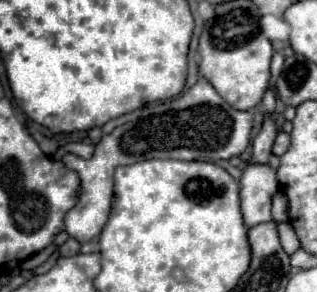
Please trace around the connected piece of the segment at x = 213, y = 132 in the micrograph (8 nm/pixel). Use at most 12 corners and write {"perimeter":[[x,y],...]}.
{"perimeter":[[200,78],[106,134],[90,160],[66,154],[80,198],[64,216],[96,238],[114,170],[154,158],[228,160],[250,144],[252,112]]}

